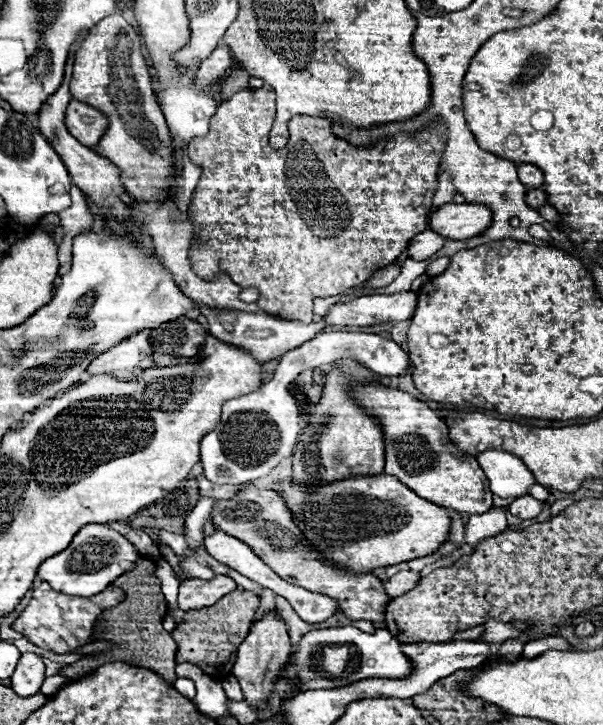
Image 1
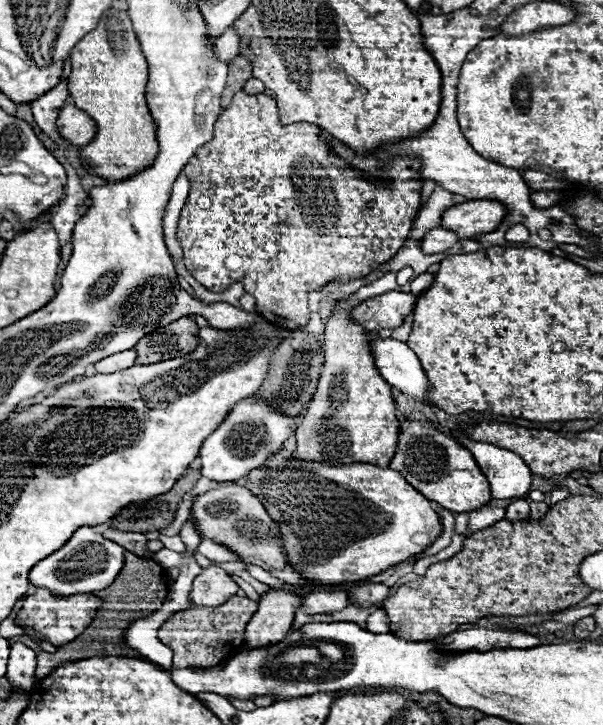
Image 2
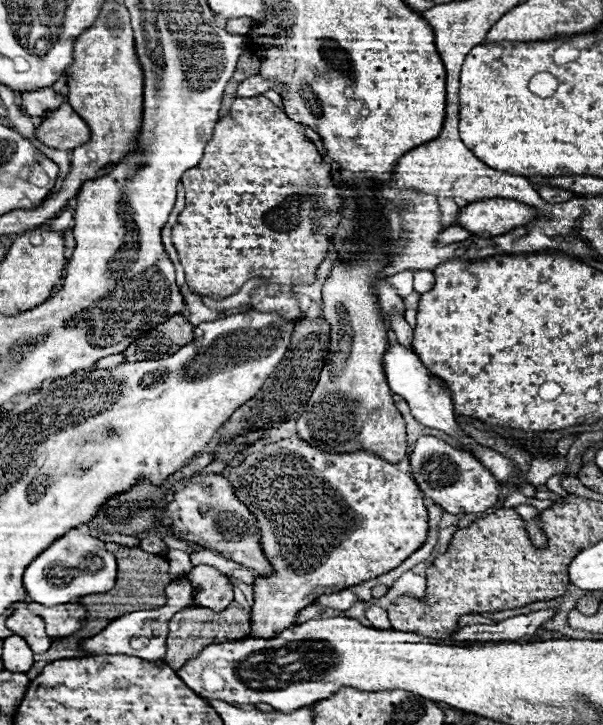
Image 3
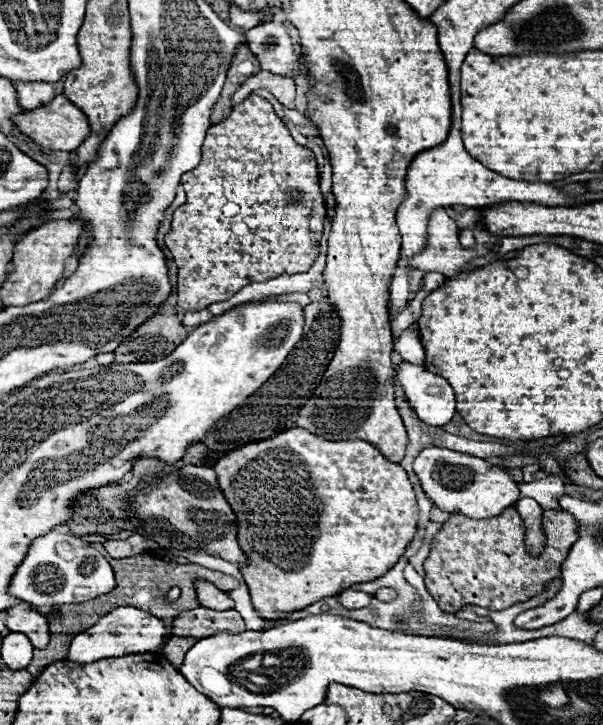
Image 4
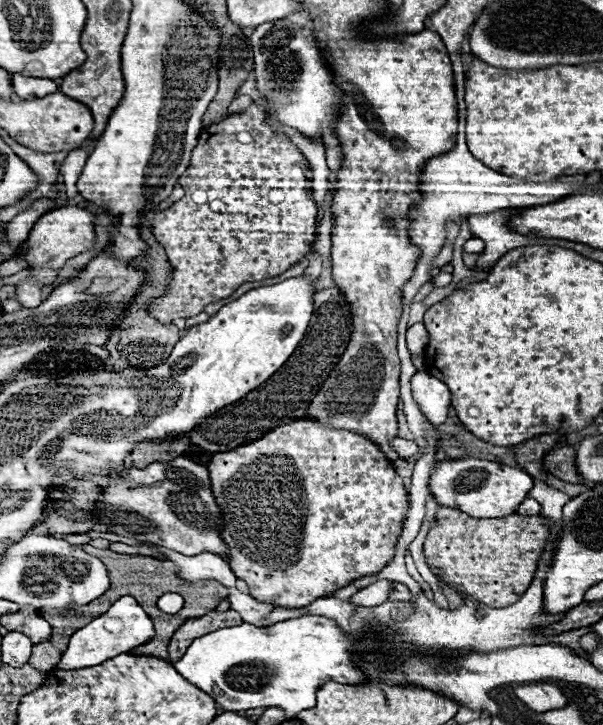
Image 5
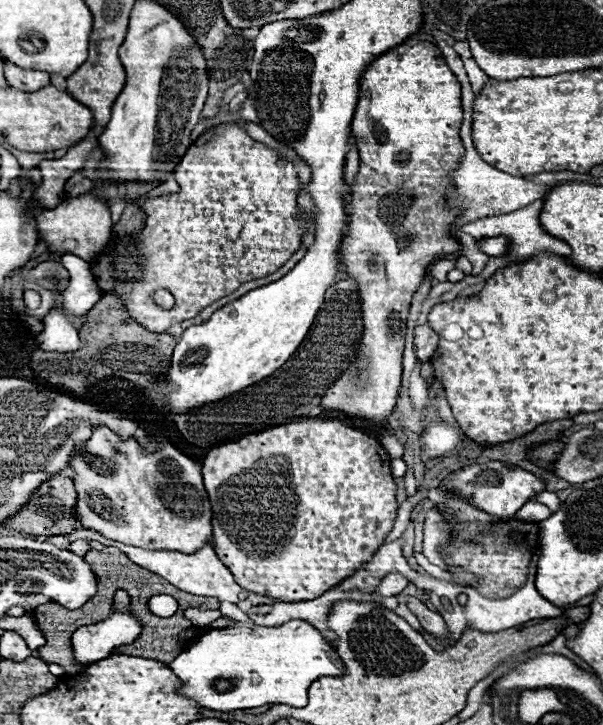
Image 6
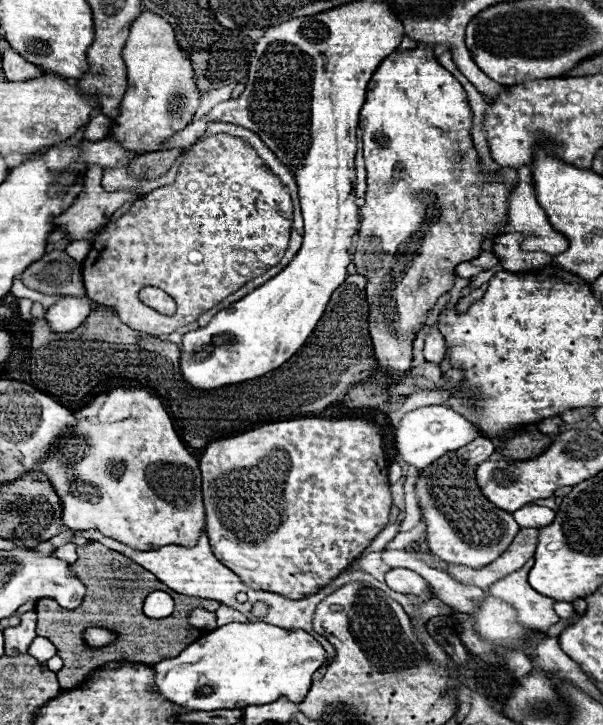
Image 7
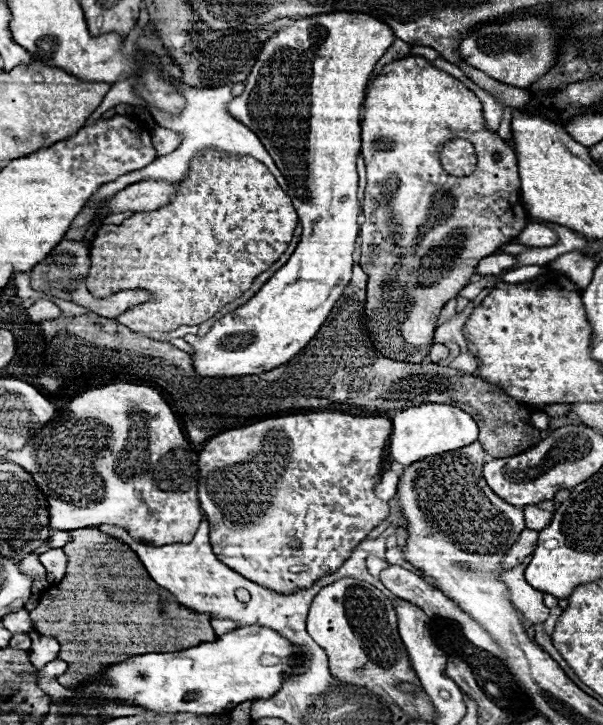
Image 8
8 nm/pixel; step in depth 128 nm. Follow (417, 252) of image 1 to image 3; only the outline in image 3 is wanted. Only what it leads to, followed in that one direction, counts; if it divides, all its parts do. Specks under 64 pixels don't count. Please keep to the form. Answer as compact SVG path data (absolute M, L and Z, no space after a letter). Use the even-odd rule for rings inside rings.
M448 226L448 228L442 232L442 236L440 236L438 244L462 242L462 240L466 240L466 238L470 238L470 236L472 236L472 234L470 234L468 230L464 230L464 228L460 228L460 226Z

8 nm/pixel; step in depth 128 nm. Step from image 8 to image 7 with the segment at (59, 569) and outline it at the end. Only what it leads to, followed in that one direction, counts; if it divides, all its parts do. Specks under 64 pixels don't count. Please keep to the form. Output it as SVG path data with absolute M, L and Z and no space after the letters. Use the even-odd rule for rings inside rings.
M64 544L64 546L60 546L60 548L56 548L54 552L52 552L56 558L60 558L60 560L66 560L66 562L76 562L76 546L74 544Z

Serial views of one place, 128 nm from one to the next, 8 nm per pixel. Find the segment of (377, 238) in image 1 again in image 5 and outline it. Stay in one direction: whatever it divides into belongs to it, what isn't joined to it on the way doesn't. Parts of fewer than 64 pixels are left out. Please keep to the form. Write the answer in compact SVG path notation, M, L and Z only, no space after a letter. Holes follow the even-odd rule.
M262 104L224 118L218 124L210 124L200 132L198 144L192 150L190 166L178 178L184 186L184 198L174 202L166 210L152 214L152 234L160 246L164 246L172 280L164 296L148 304L148 314L158 322L172 322L176 318L192 318L200 314L208 304L228 298L238 286L248 280L258 280L260 272L284 272L292 264L300 262L310 252L316 228L316 204L312 200L312 172L306 158L298 148L280 132L272 130L266 122ZM260 234L270 234L272 244L260 262Z

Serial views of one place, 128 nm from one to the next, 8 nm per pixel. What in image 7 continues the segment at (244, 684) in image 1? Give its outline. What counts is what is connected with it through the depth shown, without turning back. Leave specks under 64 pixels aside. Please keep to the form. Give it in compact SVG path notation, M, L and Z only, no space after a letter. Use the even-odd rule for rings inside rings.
M298 418L298 420L284 420L254 428L234 438L224 438L208 444L200 458L202 470L202 494L206 506L206 534L210 538L210 546L218 560L234 570L244 584L256 590L268 590L274 594L282 594L286 598L304 598L306 594L318 592L326 582L334 580L346 566L350 566L376 538L378 532L384 530L390 516L390 484L388 484L388 464L382 456L382 436L380 426L374 422L346 418L346 420L328 420L328 418Z

